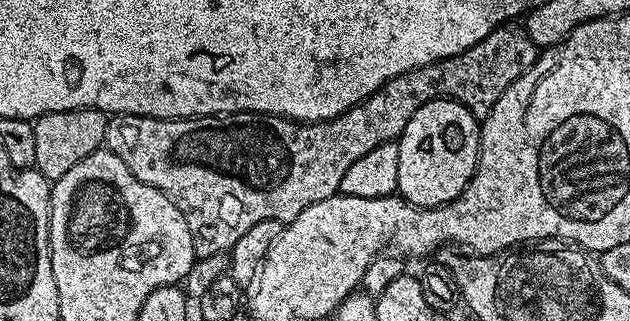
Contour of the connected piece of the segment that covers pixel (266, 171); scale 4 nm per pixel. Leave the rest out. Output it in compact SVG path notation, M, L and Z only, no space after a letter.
M504 25L493 29L493 33L489 33L489 37L485 37L485 41L477 41L477 45L473 45L473 49L465 49L465 53L457 53L448 59L442 59L436 63L413 69L409 73L401 73L397 77L393 77L368 99L329 121L295 123L292 119L284 119L281 115L261 115L258 111L236 111L234 115L198 115L196 119L154 119L144 115L113 115L108 118L103 141L106 150L121 157L121 161L125 161L125 165L129 165L132 169L138 169L135 171L137 181L145 181L145 185L153 185L153 189L161 189L161 193L165 193L165 197L169 197L169 201L173 201L173 205L177 205L177 209L181 209L181 213L185 217L185 225L191 227L191 236L197 248L198 258L204 259L213 253L221 253L222 251L230 252L231 246L237 241L241 241L241 236L247 230L253 229L253 225L257 225L257 221L281 221L286 225L293 222L297 213L309 209L309 205L317 205L317 201L338 195L341 177L345 177L345 169L349 169L349 165L353 165L353 161L357 161L357 157L365 157L365 153L369 153L369 149L377 149L377 145L382 143L396 142L399 134L405 129L405 125L409 125L409 117L413 117L413 113L417 113L417 109L421 109L421 105L434 99L455 99L461 105L468 107L475 114L476 119L483 120L489 113L489 109L493 109L493 105L497 105L497 97L501 97L501 93L505 93L505 89L509 89L509 85L513 85L513 81L517 81L517 77L521 77L536 61L535 42L527 36L527 32L522 26L515 26L519 25Z

